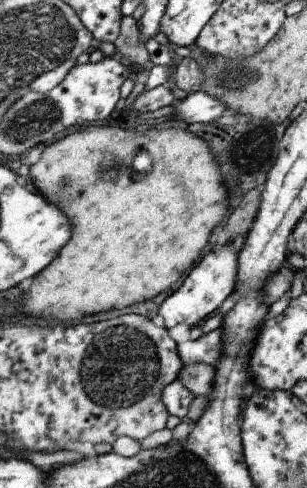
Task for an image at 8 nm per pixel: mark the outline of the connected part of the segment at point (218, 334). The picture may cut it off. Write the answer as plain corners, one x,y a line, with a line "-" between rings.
217,327
215,330
203,334
198,340
178,342
177,348
182,368
197,362
217,365
224,352
224,330

